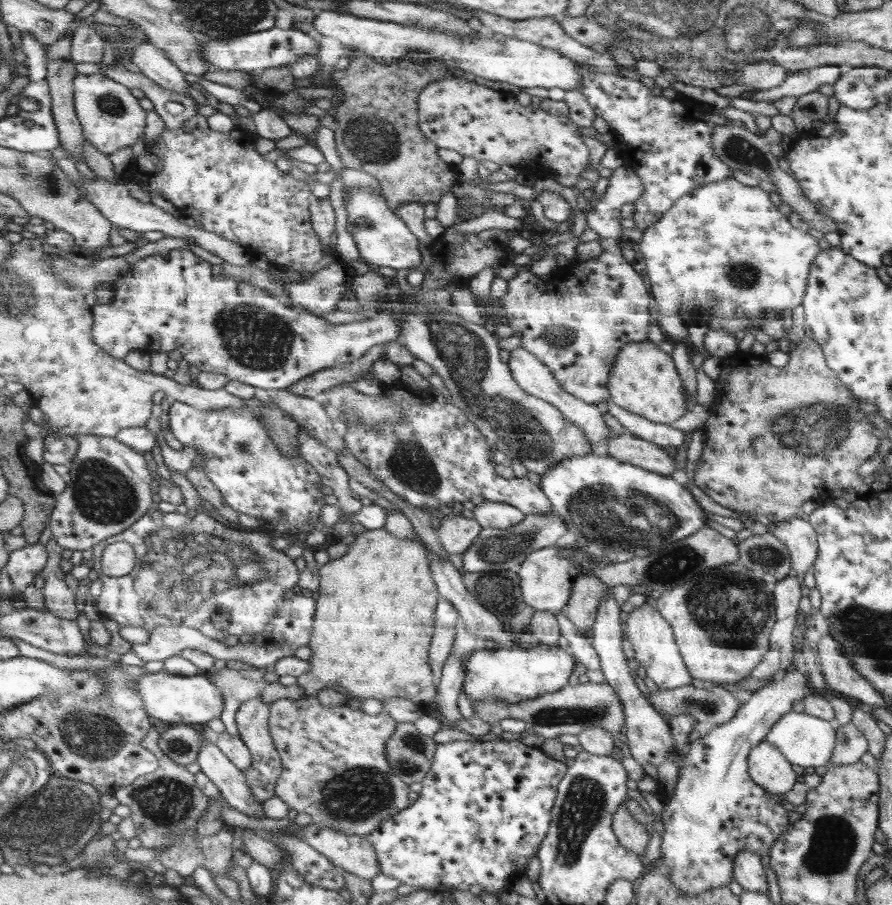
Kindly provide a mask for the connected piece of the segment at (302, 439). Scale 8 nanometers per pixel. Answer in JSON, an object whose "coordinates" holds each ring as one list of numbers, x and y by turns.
{"coordinates":[[299,427,299,448,301,457,319,471,324,485,338,498,344,516,352,518,352,514,356,514,363,505,361,500,353,497,353,491,348,485,349,474,340,466,336,453,326,448,324,443,310,435,304,427]]}

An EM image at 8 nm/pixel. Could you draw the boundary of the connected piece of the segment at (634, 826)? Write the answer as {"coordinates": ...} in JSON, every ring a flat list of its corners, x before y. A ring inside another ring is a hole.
{"coordinates":[[626,802,620,806,619,810,616,810,612,824,614,825,615,836,623,843,624,847,639,853,640,857,645,855,648,832,642,830,642,825,628,811]]}

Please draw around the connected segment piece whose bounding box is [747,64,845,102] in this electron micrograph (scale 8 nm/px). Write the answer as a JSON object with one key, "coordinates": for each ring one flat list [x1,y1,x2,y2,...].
{"coordinates":[[819,65,816,68,810,68,791,73,780,86,768,88,768,90,757,90,747,99,752,101,770,101,774,102,784,96,804,96,817,90,823,84,834,84,845,69,841,66]]}

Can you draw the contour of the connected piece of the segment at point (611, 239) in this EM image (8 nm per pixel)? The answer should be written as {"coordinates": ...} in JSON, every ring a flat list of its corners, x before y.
{"coordinates":[[625,164,607,172,608,186,594,208,587,214,587,227,597,234,602,254,578,266,568,264,563,270,568,276,558,284,554,298,554,280,540,282,530,270,519,268,515,278,508,281,508,293,496,298,495,324,501,322,520,336,520,347,534,354,544,363,568,394,584,400,586,404,606,407,611,400,610,378,616,356,631,343,648,341,650,318,650,292,640,274,624,260,620,250,622,224,616,222,616,210,624,204,636,203,644,194,644,185,638,175]]}

